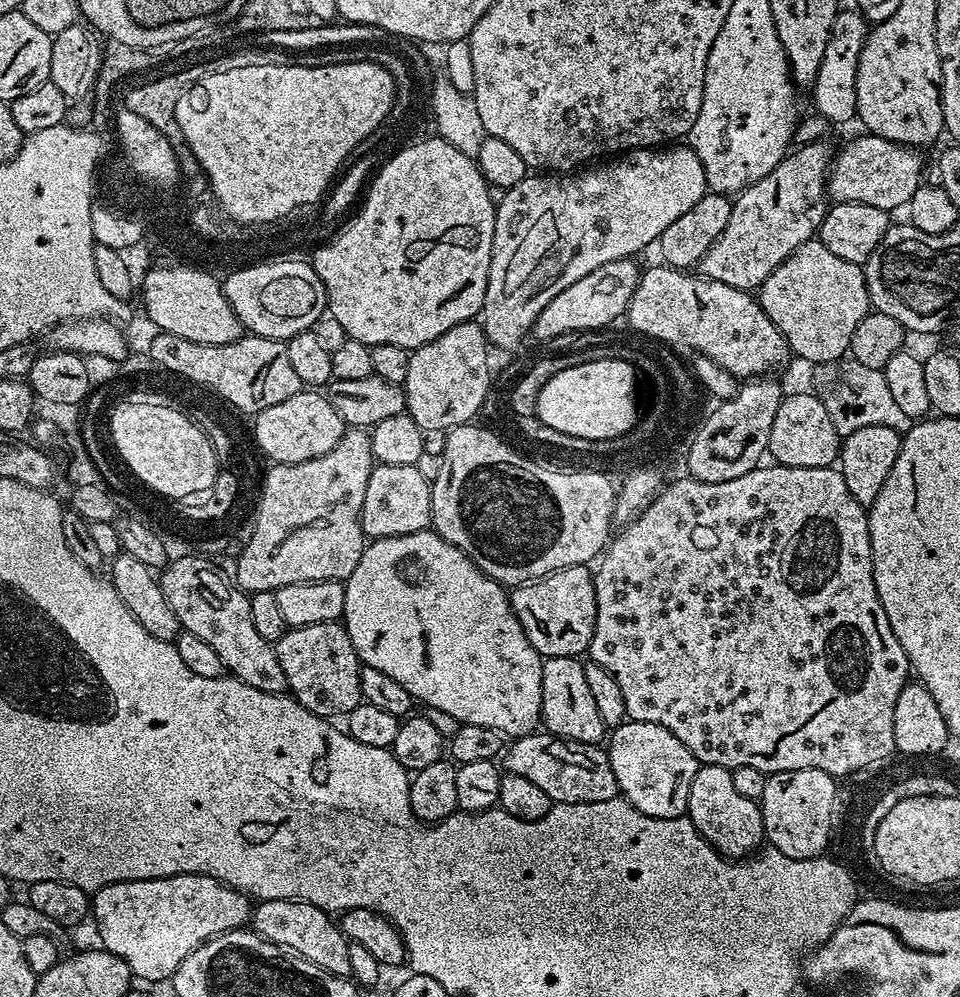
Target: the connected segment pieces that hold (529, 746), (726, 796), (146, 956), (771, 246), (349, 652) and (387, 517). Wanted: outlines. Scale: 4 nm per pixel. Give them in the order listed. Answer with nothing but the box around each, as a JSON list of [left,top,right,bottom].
[[502,730,620,804],[686,764,765,858],[90,874,253,981],[699,139,834,290],[274,623,362,718],[360,464,432,540]]

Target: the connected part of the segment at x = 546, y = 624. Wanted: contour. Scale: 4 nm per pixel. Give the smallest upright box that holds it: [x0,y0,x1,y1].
[509,564,596,657]

